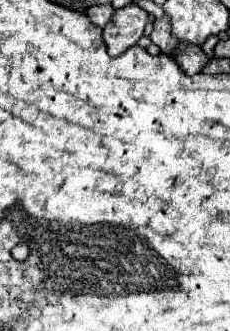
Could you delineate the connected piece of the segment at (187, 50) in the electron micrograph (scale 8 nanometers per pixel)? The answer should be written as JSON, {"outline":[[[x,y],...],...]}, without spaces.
{"outline":[[[179,43],[177,49],[175,49],[175,53],[173,53],[173,59],[181,65],[181,69],[187,75],[201,73],[201,69],[205,67],[205,63],[209,61],[209,57],[203,53],[203,49],[195,47],[191,43]]]}

